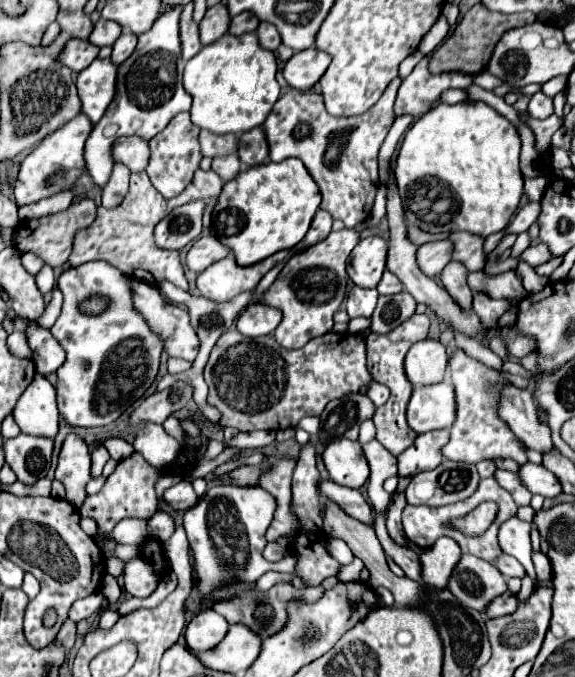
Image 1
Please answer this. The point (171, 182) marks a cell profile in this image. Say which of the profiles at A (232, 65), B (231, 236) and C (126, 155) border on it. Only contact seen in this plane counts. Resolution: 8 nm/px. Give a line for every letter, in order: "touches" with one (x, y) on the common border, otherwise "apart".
A: touches (192, 121)
B: apart
C: touches (150, 155)

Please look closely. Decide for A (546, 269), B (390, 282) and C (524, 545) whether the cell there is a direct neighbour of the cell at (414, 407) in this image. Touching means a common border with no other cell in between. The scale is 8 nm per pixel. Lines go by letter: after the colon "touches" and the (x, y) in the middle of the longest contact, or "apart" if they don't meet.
A: apart
B: apart
C: apart

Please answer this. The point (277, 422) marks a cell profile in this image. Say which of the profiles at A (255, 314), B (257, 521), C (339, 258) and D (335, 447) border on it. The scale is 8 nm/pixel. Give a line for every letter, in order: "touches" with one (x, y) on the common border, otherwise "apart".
A: touches (249, 335)
B: apart
C: touches (299, 347)
D: apart

